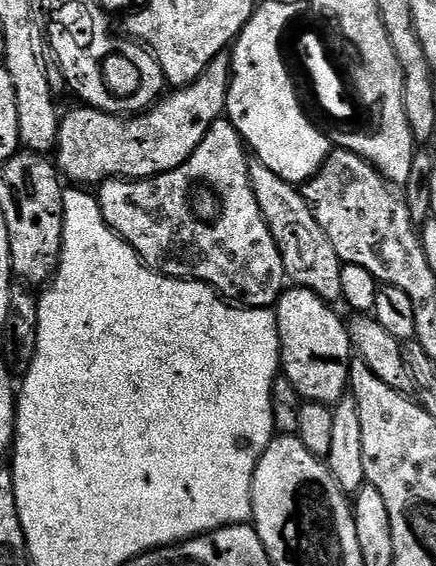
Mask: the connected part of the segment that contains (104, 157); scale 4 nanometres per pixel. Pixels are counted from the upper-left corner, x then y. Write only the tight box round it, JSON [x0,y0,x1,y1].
[56,53,232,185]

